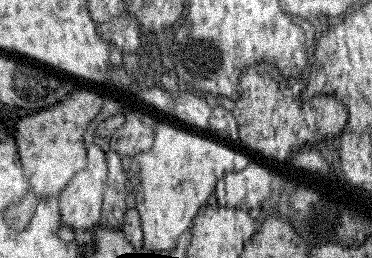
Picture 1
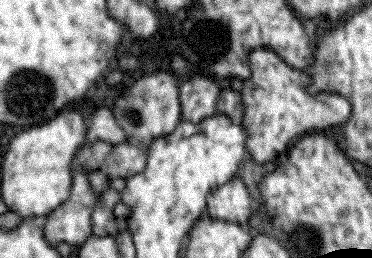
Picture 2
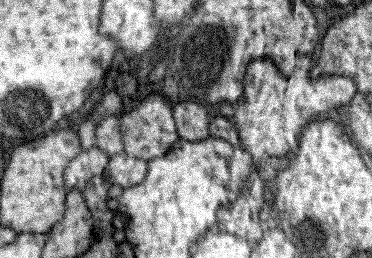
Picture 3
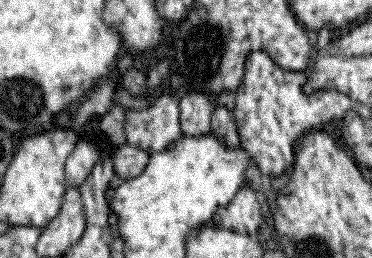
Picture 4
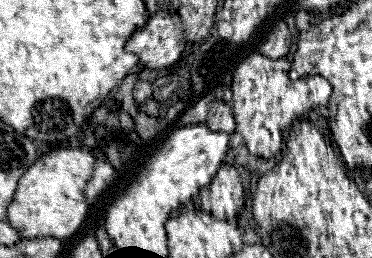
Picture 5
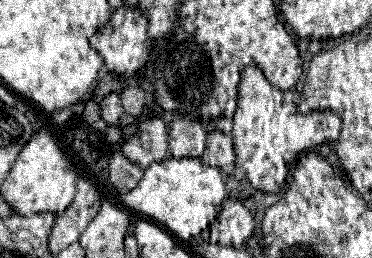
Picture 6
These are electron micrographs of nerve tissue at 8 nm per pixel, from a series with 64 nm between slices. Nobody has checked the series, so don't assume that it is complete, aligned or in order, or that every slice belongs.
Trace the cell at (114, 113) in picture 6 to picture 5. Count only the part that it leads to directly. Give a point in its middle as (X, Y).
(142, 90)

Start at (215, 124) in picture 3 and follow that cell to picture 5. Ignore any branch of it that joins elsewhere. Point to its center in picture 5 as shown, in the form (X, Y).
(219, 115)

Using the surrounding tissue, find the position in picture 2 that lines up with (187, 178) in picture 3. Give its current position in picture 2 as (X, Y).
(183, 168)

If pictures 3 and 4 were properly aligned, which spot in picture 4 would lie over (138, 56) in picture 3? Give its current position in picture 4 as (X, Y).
(144, 46)

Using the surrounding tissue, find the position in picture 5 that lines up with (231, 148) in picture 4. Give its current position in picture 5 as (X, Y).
(224, 126)

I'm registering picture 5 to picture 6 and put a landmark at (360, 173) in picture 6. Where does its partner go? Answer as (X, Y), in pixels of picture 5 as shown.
(353, 155)

